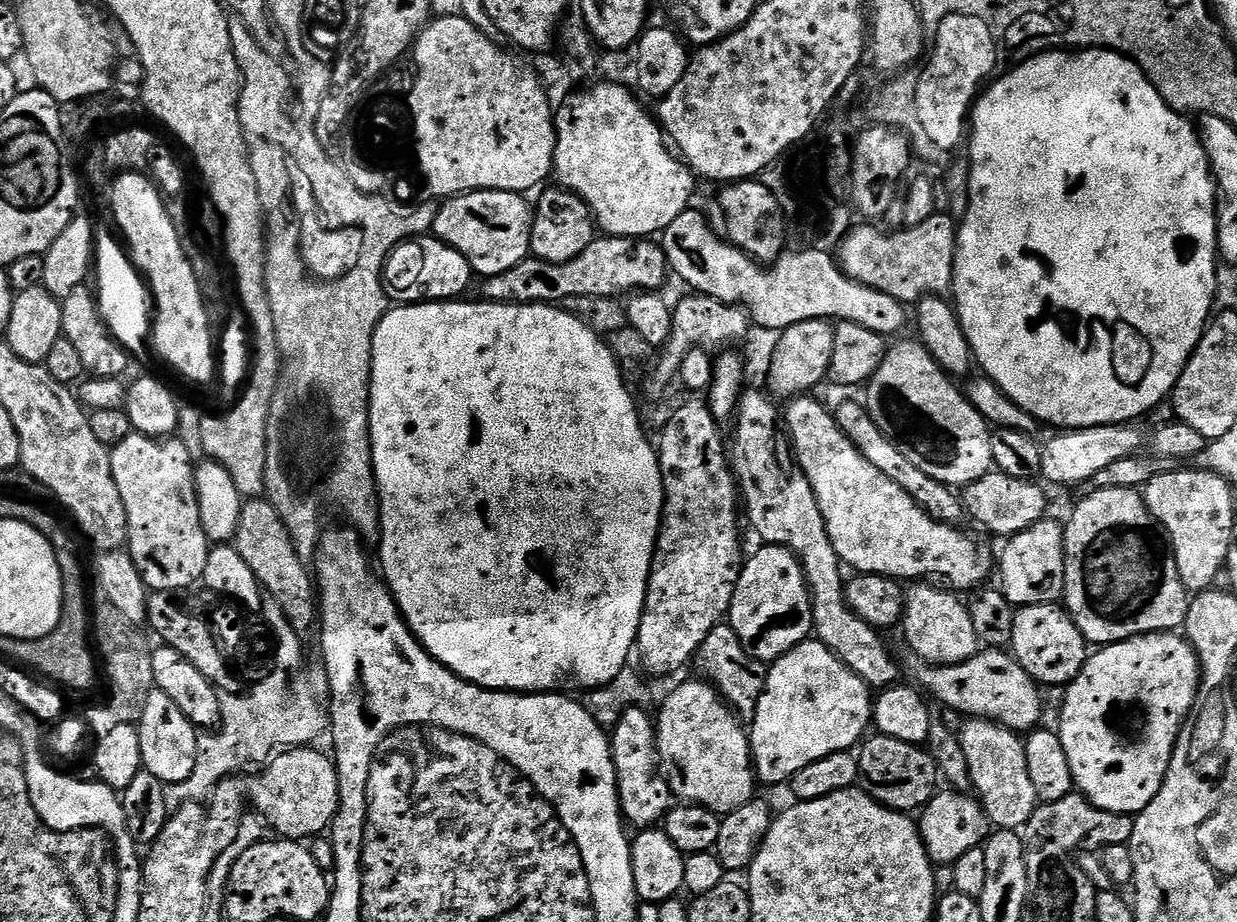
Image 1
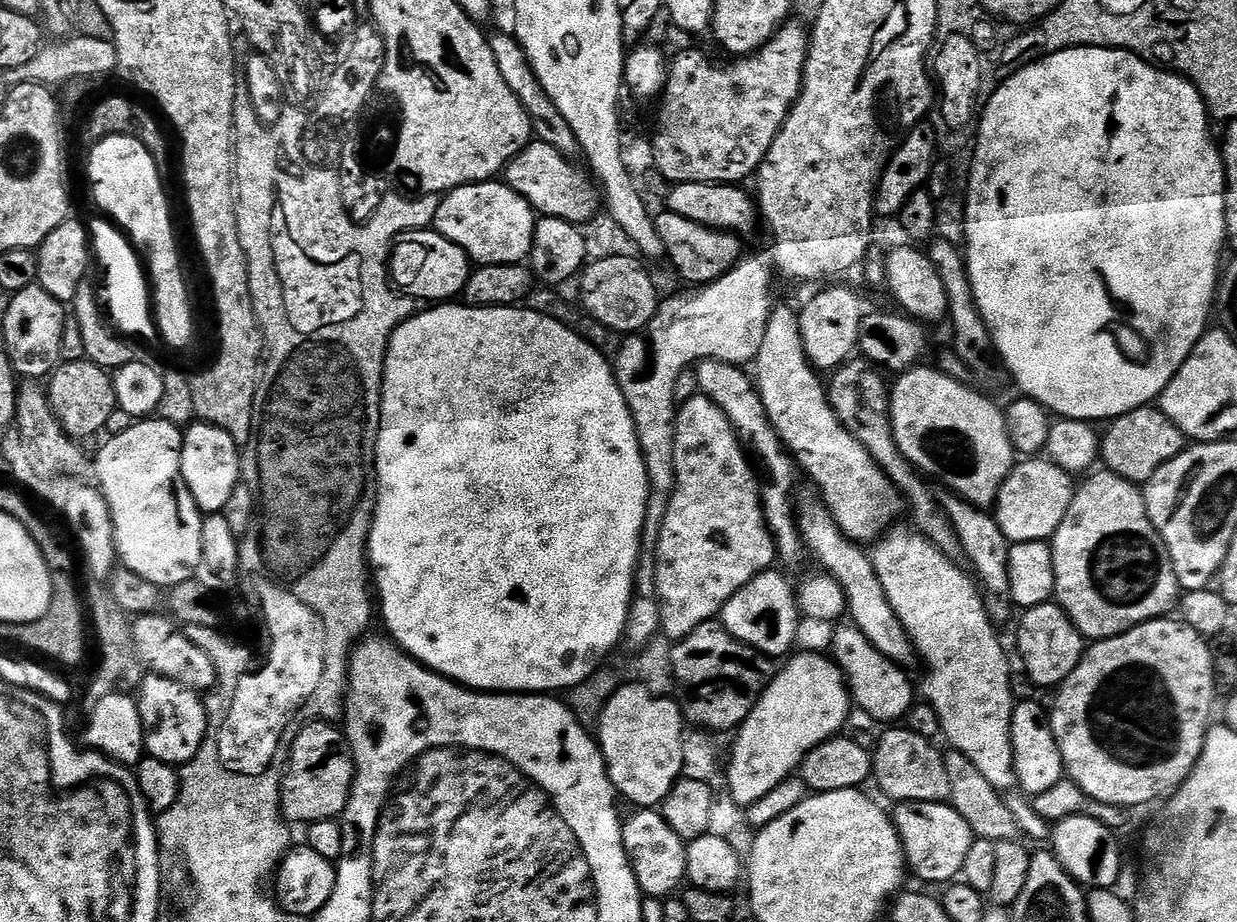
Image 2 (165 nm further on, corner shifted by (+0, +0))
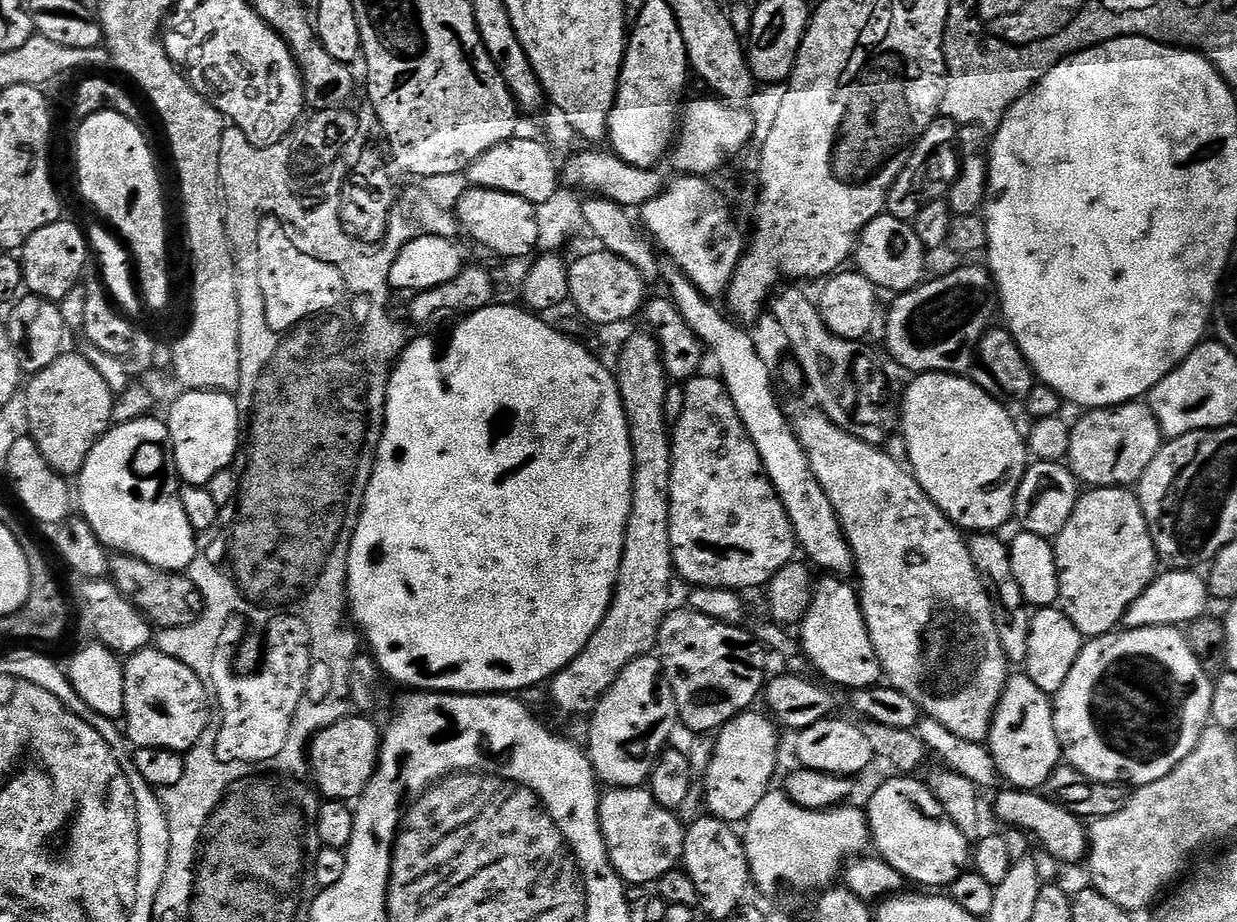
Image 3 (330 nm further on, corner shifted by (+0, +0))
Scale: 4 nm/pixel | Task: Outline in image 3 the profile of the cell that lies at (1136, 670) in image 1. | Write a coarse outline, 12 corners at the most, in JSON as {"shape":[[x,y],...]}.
{"shape":[[1179,627],[1089,639],[1054,730],[1067,767],[1141,788],[1209,727]]}

